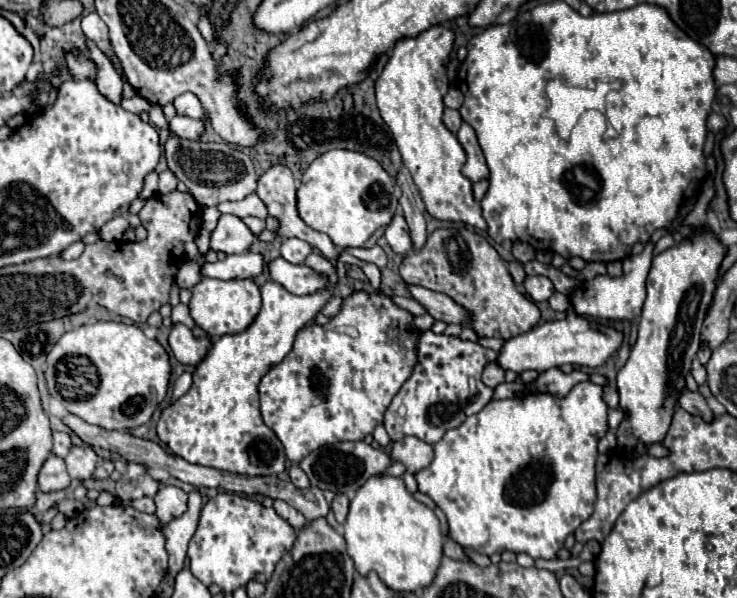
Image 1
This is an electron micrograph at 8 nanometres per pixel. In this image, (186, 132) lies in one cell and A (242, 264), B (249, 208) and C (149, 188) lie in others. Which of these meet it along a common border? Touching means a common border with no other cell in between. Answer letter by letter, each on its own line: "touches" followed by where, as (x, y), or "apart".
A: apart
B: apart
C: apart

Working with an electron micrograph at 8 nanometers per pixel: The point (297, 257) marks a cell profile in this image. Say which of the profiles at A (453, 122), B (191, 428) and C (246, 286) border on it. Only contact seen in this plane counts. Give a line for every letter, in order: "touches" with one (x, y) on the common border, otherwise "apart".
A: apart
B: touches (307, 256)
C: apart

